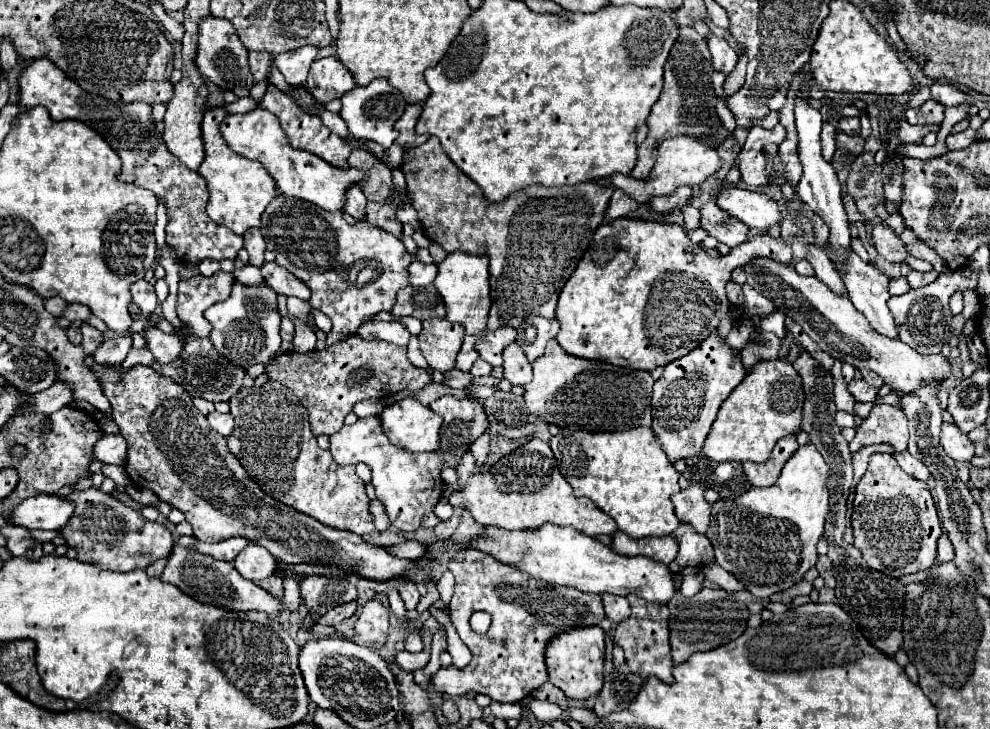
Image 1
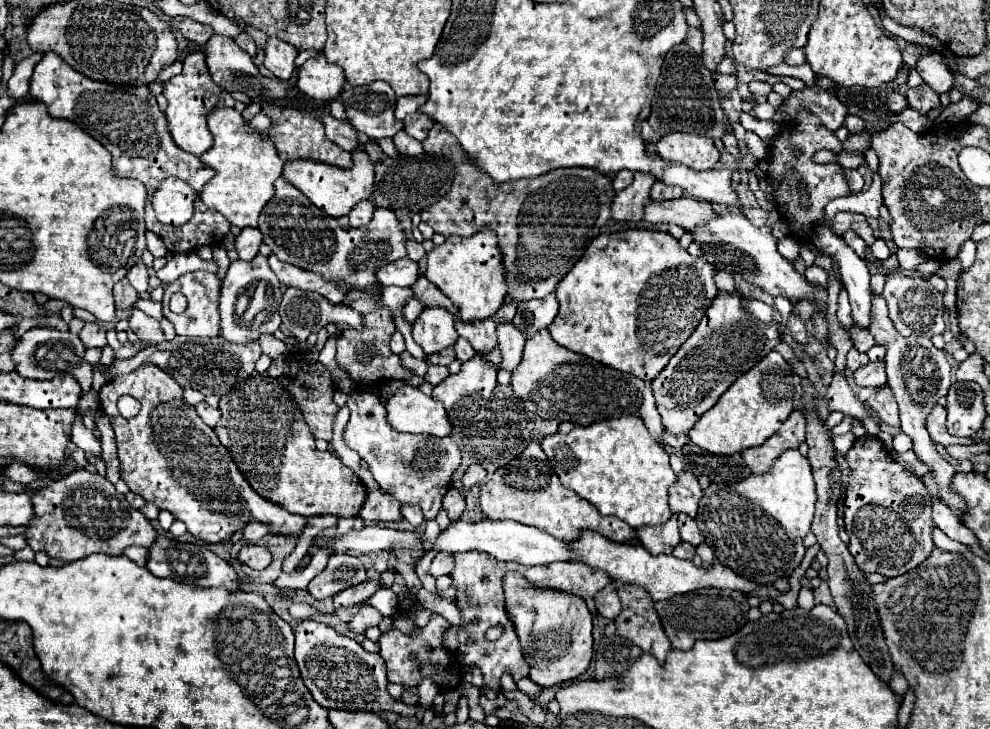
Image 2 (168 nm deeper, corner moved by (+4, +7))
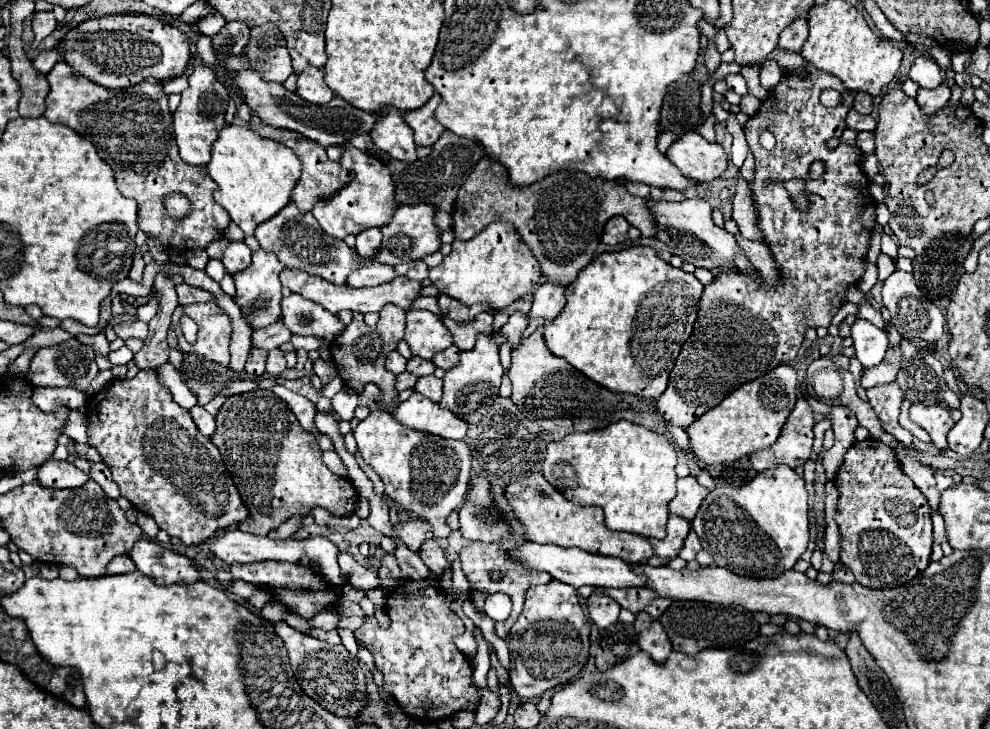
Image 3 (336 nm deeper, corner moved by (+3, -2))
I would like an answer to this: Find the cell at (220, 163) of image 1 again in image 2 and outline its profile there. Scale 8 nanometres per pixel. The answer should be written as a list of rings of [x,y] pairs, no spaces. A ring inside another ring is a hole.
[[[214,108],[208,114],[208,128],[214,136],[214,144],[200,158],[216,172],[216,176],[204,186],[202,202],[238,228],[256,226],[262,208],[274,196],[274,180],[280,178],[284,162],[268,138],[262,140],[260,134],[246,128],[246,122],[236,108]]]

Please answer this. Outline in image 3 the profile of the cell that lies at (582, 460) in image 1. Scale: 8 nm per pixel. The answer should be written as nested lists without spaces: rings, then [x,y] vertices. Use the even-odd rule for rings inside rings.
[[[619,421],[605,429],[573,433],[559,443],[551,443],[543,461],[543,477],[569,501],[601,507],[609,529],[663,539],[669,517],[667,505],[675,495],[675,465],[677,447],[669,437]]]

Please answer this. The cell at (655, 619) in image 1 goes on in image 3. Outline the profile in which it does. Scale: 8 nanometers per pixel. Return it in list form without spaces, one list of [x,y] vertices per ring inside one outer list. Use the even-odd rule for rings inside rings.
[[[639,613],[633,625],[635,625],[635,631],[639,631],[637,635],[639,647],[647,651],[657,663],[663,663],[673,649],[671,649],[669,637],[665,635],[665,629],[661,627],[661,623],[651,619],[647,613]]]

